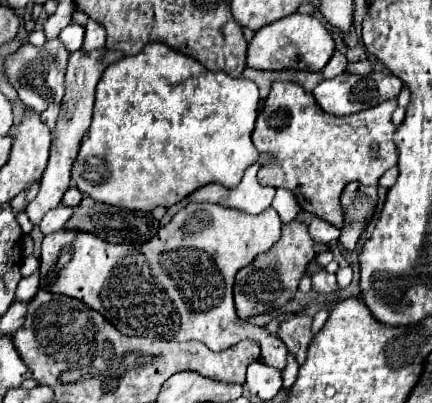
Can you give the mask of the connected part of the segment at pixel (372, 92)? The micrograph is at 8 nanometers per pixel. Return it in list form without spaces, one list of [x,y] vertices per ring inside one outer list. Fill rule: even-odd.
[[[340,73],[334,79],[324,79],[320,85],[314,87],[312,95],[316,99],[316,103],[320,105],[320,109],[324,113],[330,115],[352,115],[358,111],[364,111],[368,107],[378,105],[380,101],[386,101],[390,97],[398,97],[402,89],[402,81],[394,75],[386,75],[386,73],[370,73],[370,75],[354,75],[354,73]]]

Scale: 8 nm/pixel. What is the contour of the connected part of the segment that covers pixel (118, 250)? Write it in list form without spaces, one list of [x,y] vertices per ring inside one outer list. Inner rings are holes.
[[[188,203],[172,221],[158,229],[156,237],[142,245],[108,243],[94,233],[80,229],[60,229],[42,241],[40,257],[40,287],[50,293],[62,293],[84,301],[94,311],[102,313],[120,333],[140,335],[164,341],[202,341],[212,351],[224,351],[242,339],[252,339],[260,345],[262,361],[276,369],[284,369],[286,345],[278,335],[268,333],[266,327],[240,321],[234,309],[232,285],[234,275],[244,265],[252,263],[256,255],[268,251],[280,239],[280,217],[268,207],[260,215],[240,213],[212,203]]]

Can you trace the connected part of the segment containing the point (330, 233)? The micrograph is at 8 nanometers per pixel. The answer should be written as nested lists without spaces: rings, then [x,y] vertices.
[[[314,217],[312,223],[308,225],[308,233],[316,243],[330,243],[330,241],[338,239],[338,235],[340,235],[340,231],[336,227],[328,225],[326,221],[322,221],[318,217]]]

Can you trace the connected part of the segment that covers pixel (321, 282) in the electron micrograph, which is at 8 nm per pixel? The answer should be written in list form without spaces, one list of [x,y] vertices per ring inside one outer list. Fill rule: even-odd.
[[[318,271],[312,275],[312,287],[318,293],[336,293],[338,285],[336,285],[336,275],[328,273],[328,271]]]

